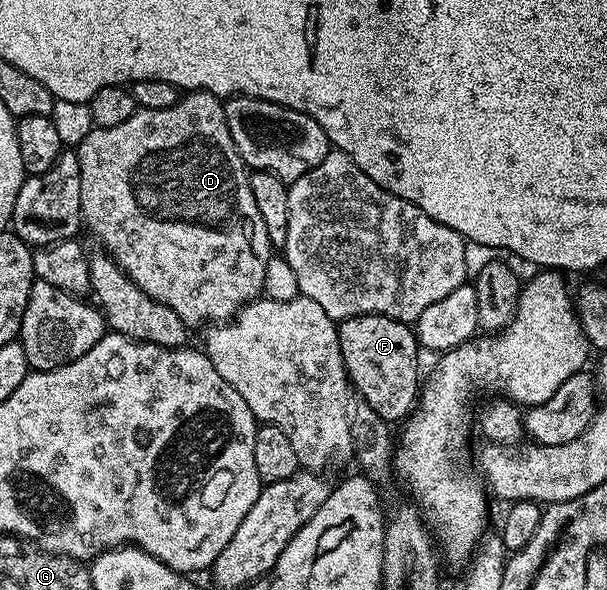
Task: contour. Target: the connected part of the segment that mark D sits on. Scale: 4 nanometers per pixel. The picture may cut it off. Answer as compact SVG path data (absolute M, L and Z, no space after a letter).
M191 90L180 95L179 101L173 106L165 106L165 110L139 108L133 118L121 122L121 126L93 127L88 136L77 145L81 162L81 220L86 231L88 228L103 243L100 244L102 251L112 256L117 266L121 266L125 275L137 286L141 286L141 290L145 290L149 298L169 306L169 310L173 310L173 314L177 314L177 318L181 318L189 326L214 326L230 321L246 304L260 299L264 295L267 261L273 255L265 218L261 218L261 210L257 210L257 202L253 199L249 169L233 146L233 138L225 122L223 105L224 101L211 92Z

